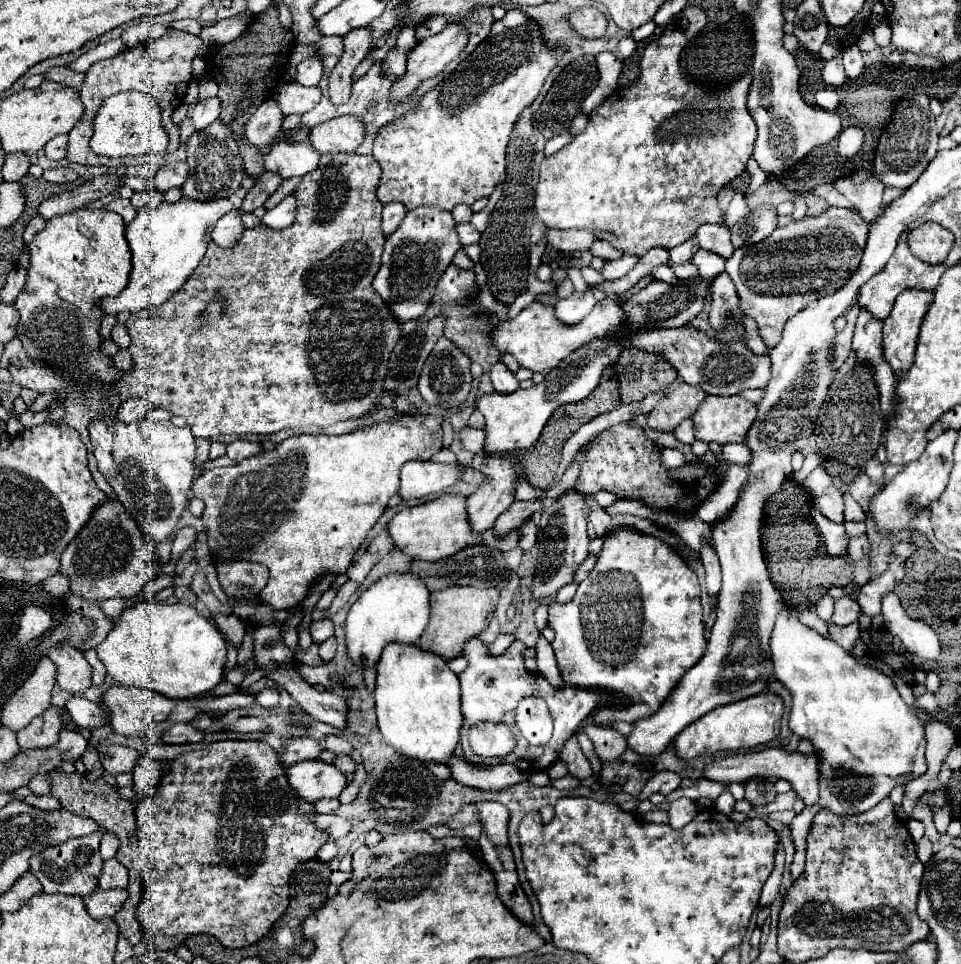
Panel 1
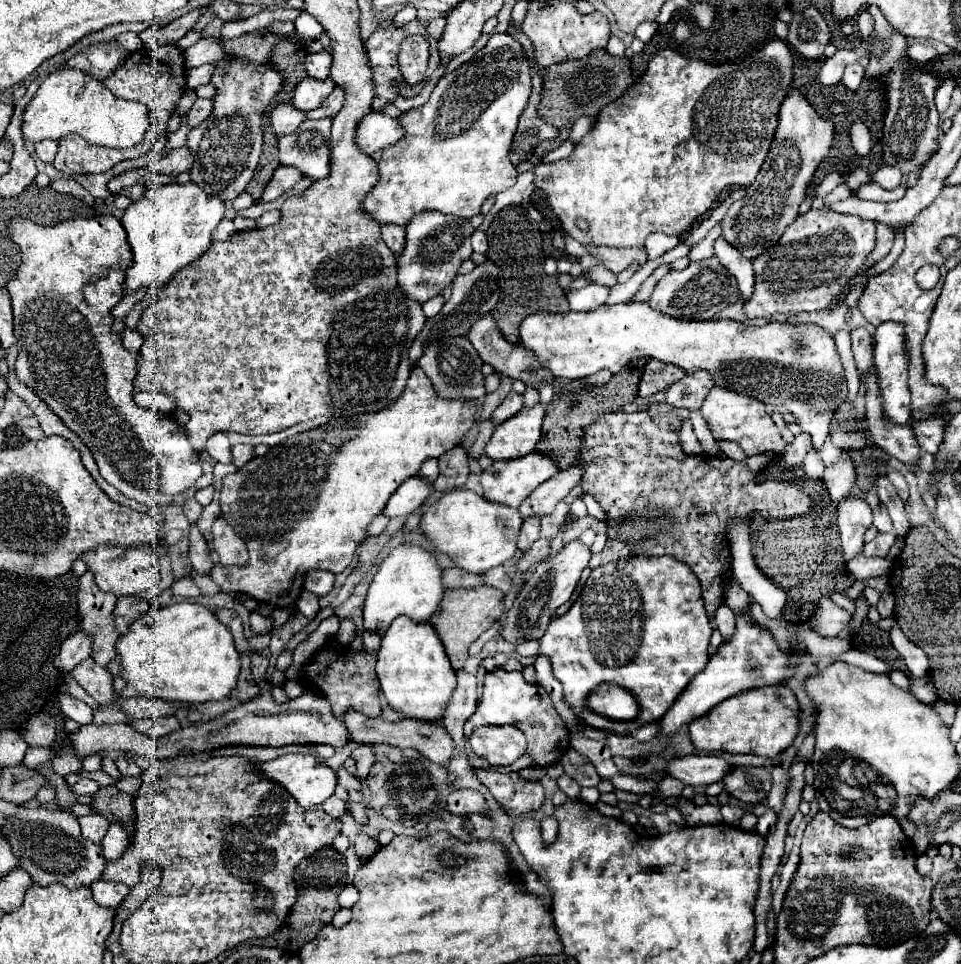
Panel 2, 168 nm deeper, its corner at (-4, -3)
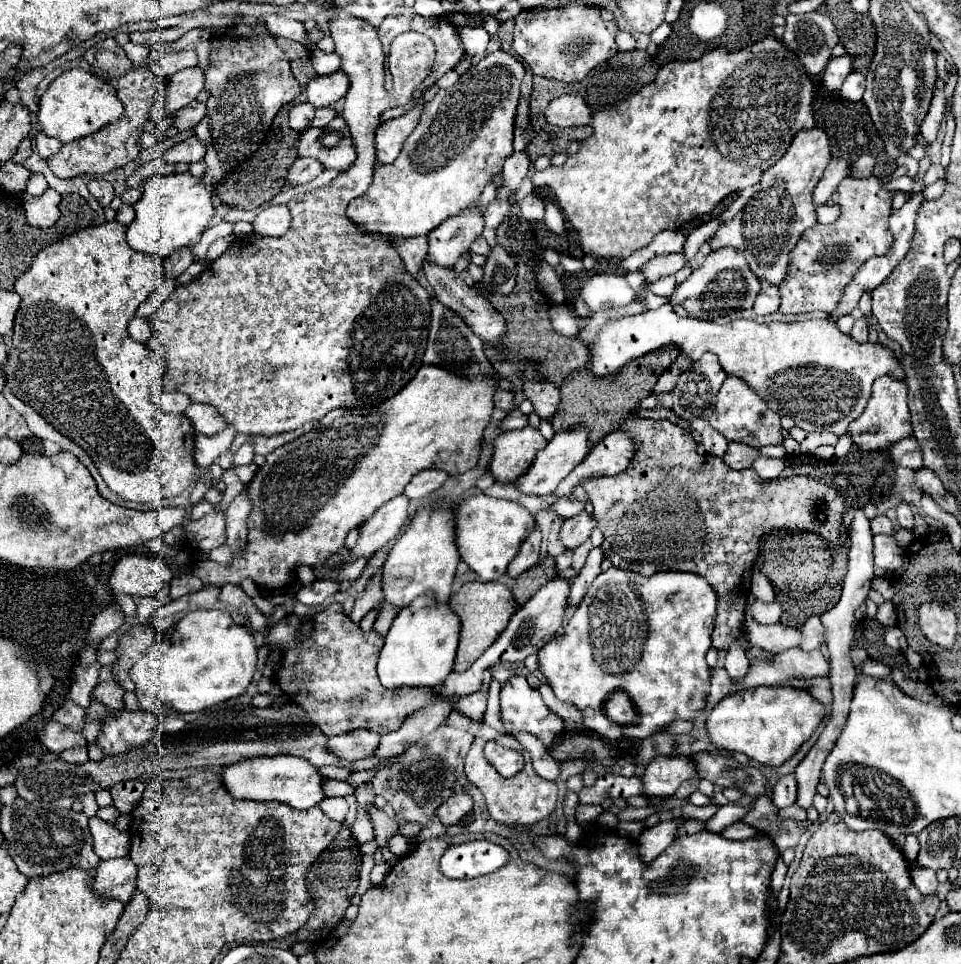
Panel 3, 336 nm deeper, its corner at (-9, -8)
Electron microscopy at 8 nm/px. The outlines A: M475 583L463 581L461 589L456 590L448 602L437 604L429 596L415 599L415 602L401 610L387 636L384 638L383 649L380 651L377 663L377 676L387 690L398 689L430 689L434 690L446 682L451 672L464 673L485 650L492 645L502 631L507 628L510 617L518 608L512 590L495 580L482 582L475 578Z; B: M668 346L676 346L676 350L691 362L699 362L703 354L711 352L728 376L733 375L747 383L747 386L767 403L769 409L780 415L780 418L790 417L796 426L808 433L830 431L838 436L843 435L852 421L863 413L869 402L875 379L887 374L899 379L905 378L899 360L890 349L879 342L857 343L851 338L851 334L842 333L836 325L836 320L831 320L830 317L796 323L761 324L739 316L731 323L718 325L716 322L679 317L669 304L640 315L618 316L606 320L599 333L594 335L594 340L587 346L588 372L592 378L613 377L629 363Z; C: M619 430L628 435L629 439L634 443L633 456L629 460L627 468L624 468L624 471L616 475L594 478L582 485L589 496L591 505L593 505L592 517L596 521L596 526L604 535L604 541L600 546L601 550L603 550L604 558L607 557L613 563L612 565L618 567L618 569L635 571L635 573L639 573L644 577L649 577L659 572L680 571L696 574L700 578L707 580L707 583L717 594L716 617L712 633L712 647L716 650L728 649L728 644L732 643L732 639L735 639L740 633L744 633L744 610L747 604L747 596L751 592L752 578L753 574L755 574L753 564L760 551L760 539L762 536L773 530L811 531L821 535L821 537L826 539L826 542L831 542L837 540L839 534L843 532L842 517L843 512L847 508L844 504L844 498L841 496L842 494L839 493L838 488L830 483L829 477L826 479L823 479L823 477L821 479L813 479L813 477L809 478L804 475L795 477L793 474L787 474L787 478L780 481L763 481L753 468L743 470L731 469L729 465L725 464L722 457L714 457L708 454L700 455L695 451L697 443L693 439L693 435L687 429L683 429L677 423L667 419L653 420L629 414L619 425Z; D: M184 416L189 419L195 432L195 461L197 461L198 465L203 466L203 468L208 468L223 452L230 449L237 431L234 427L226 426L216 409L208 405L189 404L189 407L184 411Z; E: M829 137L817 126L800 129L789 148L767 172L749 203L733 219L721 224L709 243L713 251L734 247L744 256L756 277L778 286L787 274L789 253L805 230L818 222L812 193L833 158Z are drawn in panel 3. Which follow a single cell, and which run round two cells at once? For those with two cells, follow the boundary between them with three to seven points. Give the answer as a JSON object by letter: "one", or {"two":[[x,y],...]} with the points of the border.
{"A":{"two":[[448,601],[448,606],[459,622],[453,671]]},"B":"one","C":"one","D":{"two":[[225,425],[214,435],[200,432],[195,433]]},"E":"one"}

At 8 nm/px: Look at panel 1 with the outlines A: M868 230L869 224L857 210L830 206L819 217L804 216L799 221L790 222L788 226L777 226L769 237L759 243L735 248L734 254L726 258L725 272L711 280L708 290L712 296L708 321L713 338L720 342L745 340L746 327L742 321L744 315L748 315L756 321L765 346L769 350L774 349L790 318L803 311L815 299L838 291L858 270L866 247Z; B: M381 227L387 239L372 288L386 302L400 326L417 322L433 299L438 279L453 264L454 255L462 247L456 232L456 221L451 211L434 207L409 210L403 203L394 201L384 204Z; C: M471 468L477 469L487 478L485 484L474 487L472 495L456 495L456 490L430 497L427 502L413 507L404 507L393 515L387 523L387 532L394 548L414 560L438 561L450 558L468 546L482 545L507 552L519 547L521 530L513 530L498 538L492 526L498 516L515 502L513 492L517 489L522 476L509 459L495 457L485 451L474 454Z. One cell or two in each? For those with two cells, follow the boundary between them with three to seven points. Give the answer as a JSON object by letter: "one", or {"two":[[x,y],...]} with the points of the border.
{"A":{"two":[[724,272],[733,283],[740,307],[745,314]]},"B":{"two":[[409,210],[396,228],[387,236]]},"C":{"two":[[466,495],[464,500],[469,528],[474,533],[480,533],[491,528]]}}

